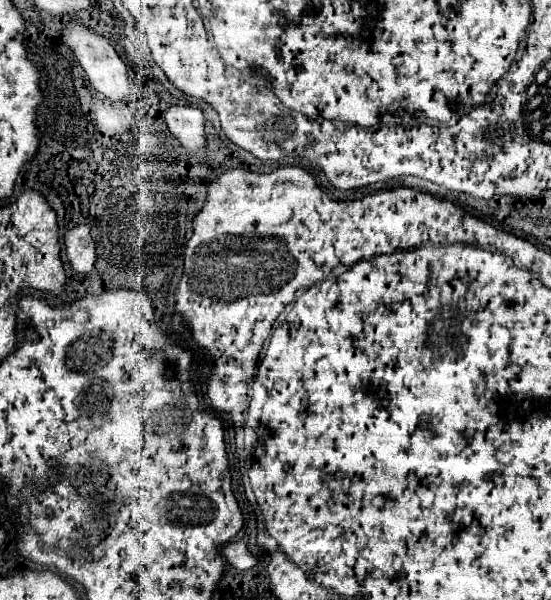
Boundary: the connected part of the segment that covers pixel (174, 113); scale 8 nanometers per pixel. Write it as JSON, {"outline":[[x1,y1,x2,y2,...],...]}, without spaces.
{"outline":[[170,105,164,115,168,129,192,157,204,161,204,115,196,105]]}

